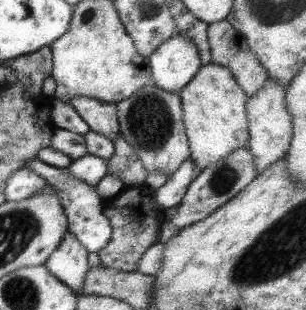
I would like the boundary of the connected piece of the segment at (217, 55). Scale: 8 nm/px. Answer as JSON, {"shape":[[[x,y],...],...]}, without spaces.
{"shape":[[[222,20],[209,24],[207,42],[211,62],[227,67],[232,72],[247,99],[256,95],[256,90],[262,87],[269,75],[250,51],[245,37],[228,20]]]}

